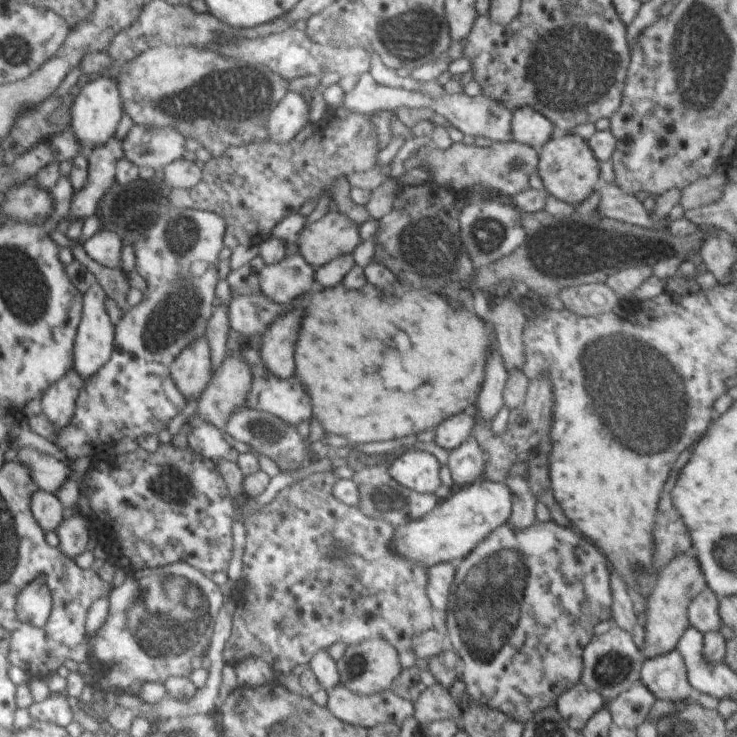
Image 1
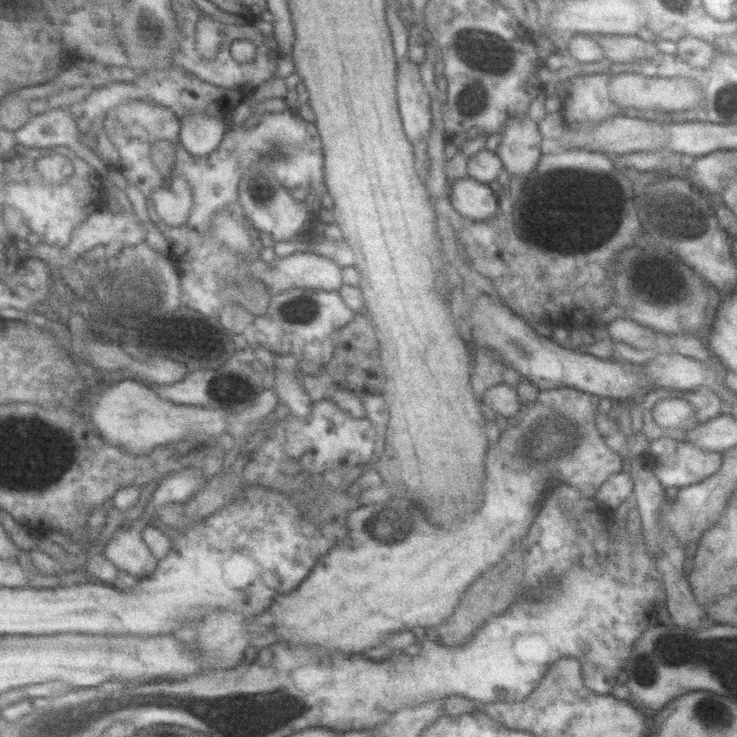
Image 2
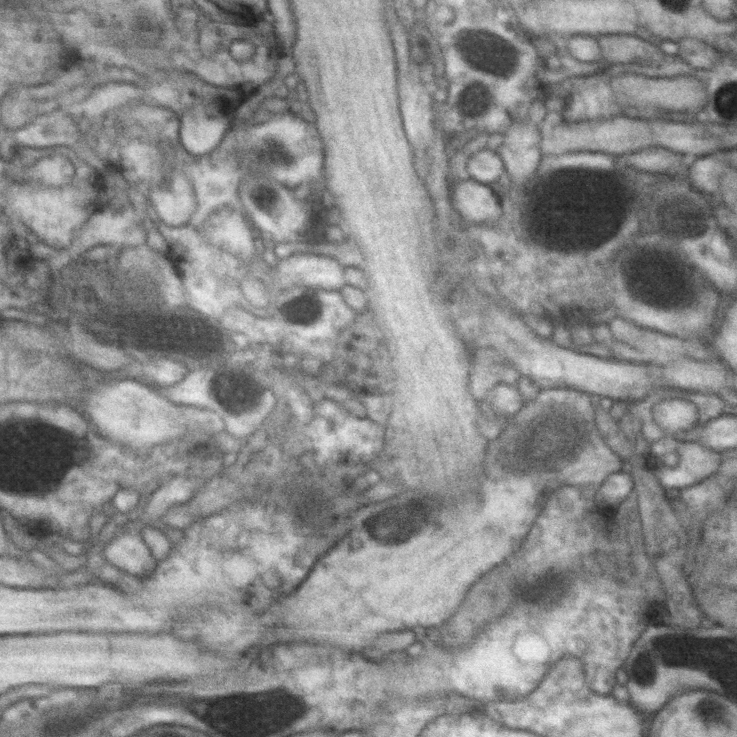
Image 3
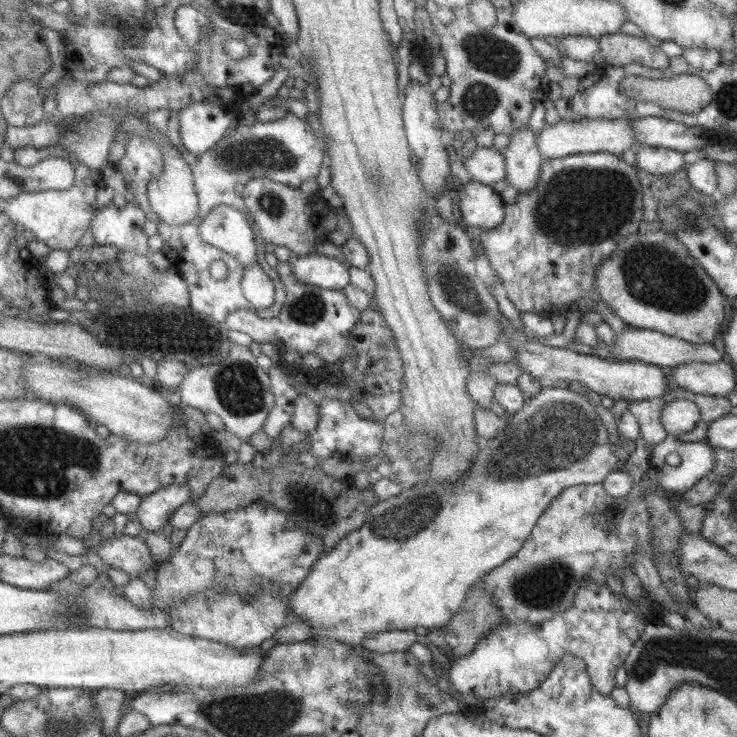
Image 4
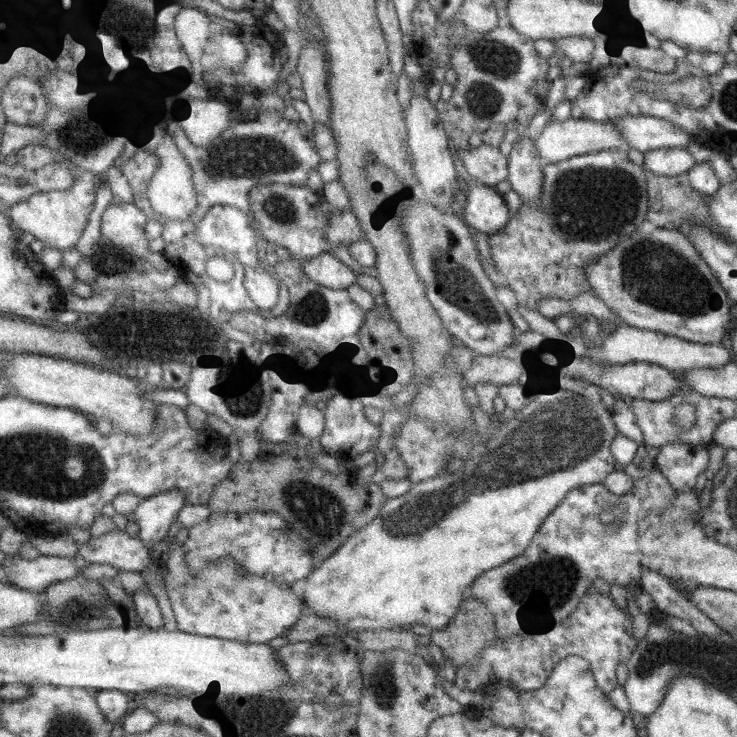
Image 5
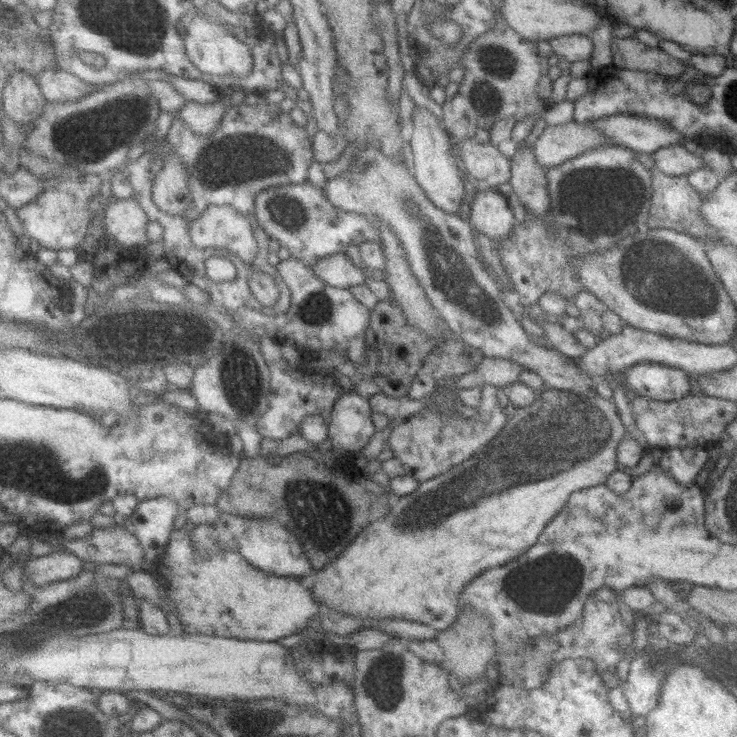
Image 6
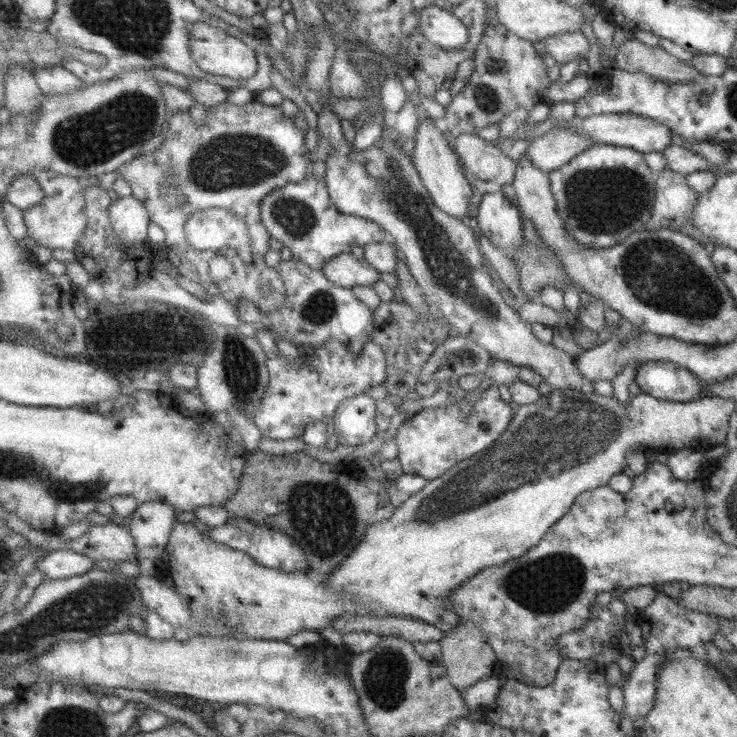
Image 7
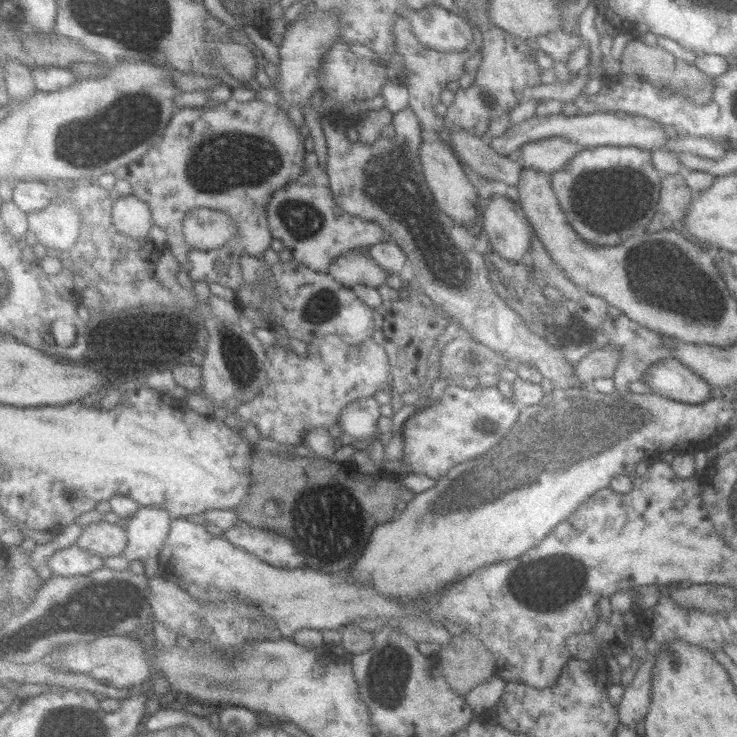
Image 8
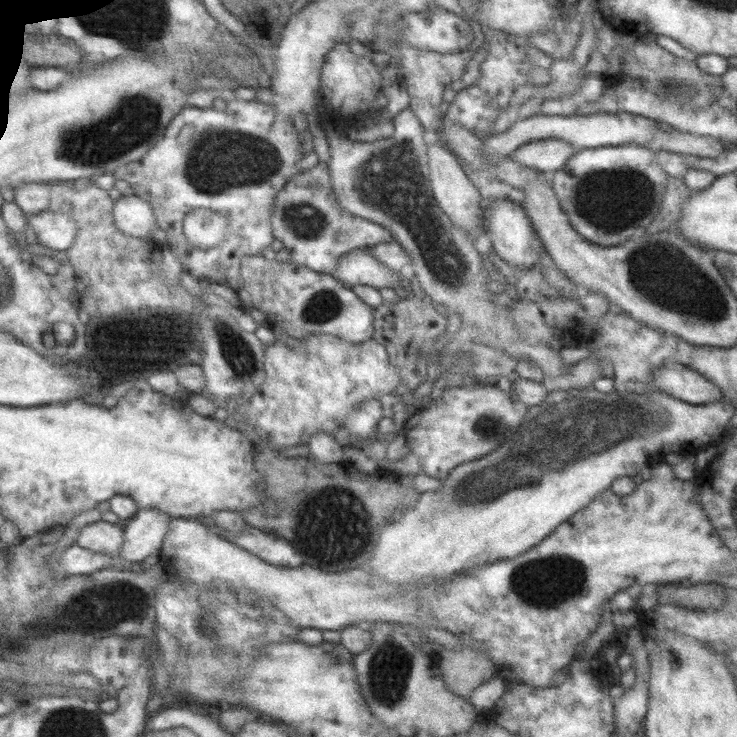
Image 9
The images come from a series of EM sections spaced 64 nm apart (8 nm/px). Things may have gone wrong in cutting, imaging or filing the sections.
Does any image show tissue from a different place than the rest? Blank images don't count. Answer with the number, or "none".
1

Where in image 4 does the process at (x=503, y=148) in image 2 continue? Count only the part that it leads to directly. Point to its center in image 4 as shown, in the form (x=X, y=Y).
(x=523, y=162)

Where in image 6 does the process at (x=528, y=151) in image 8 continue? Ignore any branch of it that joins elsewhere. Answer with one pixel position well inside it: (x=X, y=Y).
(x=556, y=144)

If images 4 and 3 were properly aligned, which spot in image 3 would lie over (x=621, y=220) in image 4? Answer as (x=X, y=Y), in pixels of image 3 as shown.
(x=621, y=220)

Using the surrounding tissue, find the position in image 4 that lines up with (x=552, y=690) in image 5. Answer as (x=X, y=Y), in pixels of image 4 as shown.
(x=552, y=690)

